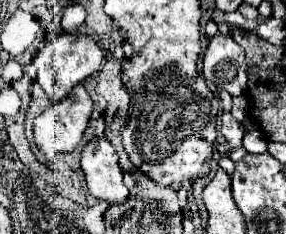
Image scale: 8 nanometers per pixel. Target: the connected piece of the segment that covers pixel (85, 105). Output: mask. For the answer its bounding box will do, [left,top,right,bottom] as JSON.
[33,85,93,157]

